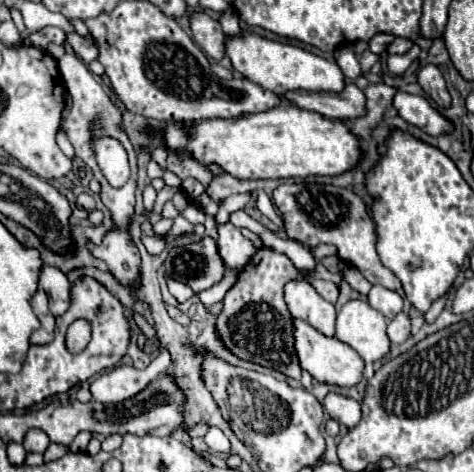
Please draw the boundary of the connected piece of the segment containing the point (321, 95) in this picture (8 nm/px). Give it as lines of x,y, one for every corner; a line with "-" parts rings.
347,84
341,92
287,92
283,98
293,98
295,106
337,120
355,120
367,112
365,94
355,84

